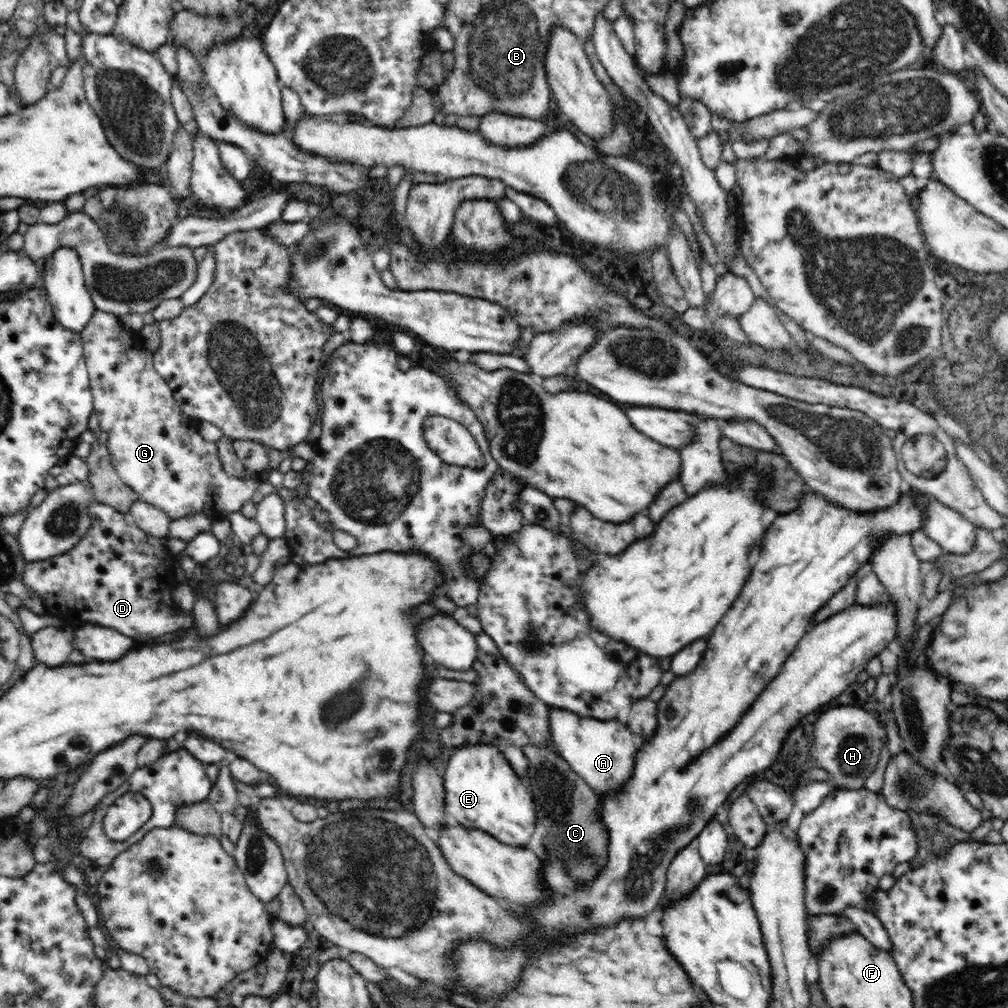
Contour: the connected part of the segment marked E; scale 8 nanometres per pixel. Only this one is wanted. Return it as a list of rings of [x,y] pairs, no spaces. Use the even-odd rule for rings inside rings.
[[[494,744],[454,747],[442,768],[446,814],[454,823],[480,829],[498,841],[526,847],[536,824],[536,805],[526,782],[516,775],[504,753]]]

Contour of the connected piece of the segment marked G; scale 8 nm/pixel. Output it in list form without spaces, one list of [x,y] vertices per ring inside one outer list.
[[[98,309],[92,313],[88,324],[86,324],[80,333],[84,347],[83,351],[87,371],[89,372],[91,380],[93,408],[96,411],[96,415],[98,415],[101,431],[104,431],[104,434],[108,437],[106,444],[107,450],[109,451],[112,466],[116,469],[116,473],[118,473],[120,479],[136,491],[140,501],[147,502],[148,504],[152,504],[156,508],[163,510],[171,520],[186,518],[188,515],[204,510],[204,507],[210,508],[213,513],[216,512],[220,514],[240,511],[241,506],[246,501],[250,501],[254,492],[258,490],[258,481],[240,480],[236,477],[232,477],[224,470],[222,461],[220,461],[220,455],[218,455],[218,445],[213,441],[205,441],[198,433],[197,422],[195,420],[188,419],[188,417],[180,411],[180,405],[176,403],[172,389],[168,387],[164,378],[158,374],[158,371],[153,365],[153,353],[146,349],[142,350],[140,348],[136,348],[133,341],[134,336],[130,336],[130,332],[128,332],[128,342],[130,342],[130,344],[128,344],[128,348],[124,348],[124,346],[126,346],[126,330],[122,328],[121,320],[116,315],[112,315],[112,313],[102,312]]]

